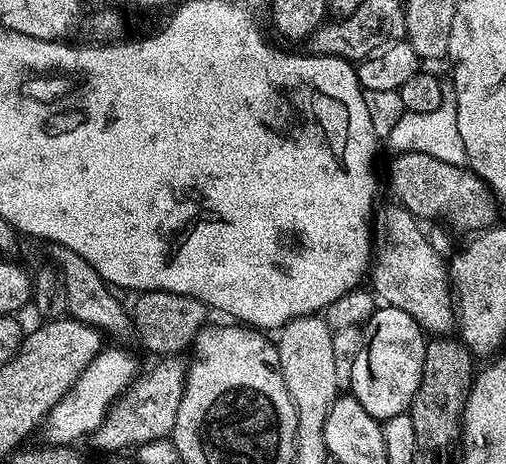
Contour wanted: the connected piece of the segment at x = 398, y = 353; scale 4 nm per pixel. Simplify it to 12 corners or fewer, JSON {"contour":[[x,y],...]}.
{"contour":[[377,306],[350,394],[375,419],[403,415],[422,381],[426,332]]}

